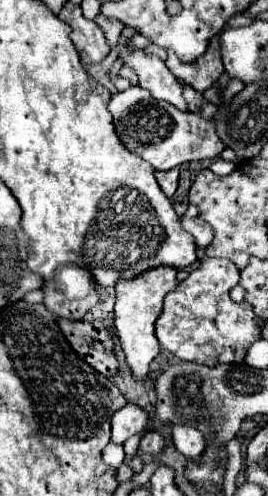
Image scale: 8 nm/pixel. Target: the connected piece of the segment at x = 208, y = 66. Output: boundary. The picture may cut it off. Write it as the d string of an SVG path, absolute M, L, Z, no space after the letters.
M215 36L207 48L207 52L191 62L191 64L185 64L181 62L175 54L169 52L169 58L167 58L167 68L175 74L177 80L193 86L195 90L203 92L207 88L211 88L219 76L223 74L223 62L221 62L221 46L219 46L219 36Z

